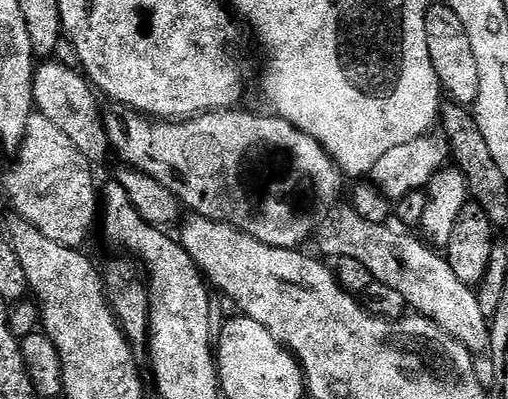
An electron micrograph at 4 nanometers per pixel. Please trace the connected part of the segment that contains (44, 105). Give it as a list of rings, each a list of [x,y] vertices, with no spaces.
[[[44,62],[36,69],[32,77],[32,99],[39,115],[46,117],[90,162],[104,160],[110,156],[108,135],[104,129],[102,104],[99,104],[97,93],[91,83],[75,67],[59,62]]]

